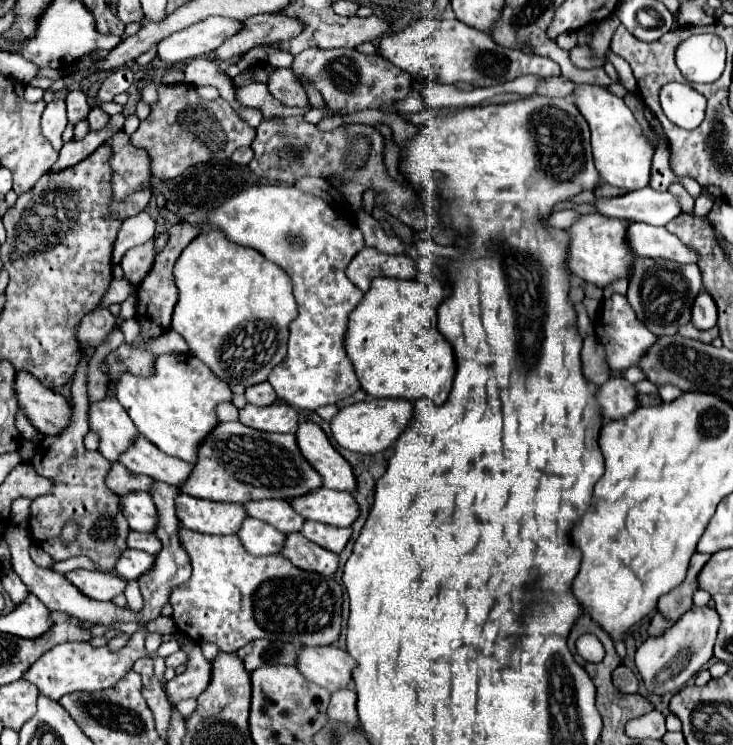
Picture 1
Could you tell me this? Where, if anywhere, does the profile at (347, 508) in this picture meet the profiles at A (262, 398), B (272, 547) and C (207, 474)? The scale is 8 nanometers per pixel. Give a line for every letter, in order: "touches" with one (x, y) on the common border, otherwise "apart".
A: apart
B: apart
C: touches (304, 494)

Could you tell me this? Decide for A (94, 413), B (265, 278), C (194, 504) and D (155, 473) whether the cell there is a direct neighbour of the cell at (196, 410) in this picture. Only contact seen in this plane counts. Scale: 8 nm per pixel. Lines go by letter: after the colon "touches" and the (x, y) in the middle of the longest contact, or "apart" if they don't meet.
A: touches (127, 413)
B: touches (208, 368)
C: apart
D: touches (162, 450)

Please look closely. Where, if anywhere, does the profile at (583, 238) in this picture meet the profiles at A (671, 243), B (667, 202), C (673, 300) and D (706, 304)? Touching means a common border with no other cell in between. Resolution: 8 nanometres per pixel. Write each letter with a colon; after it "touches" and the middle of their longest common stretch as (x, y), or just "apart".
A: touches (625, 240)
B: touches (612, 218)
C: touches (630, 267)
D: apart

